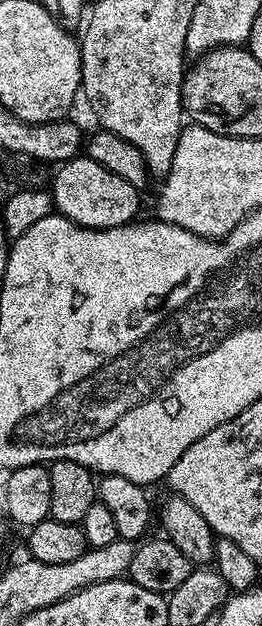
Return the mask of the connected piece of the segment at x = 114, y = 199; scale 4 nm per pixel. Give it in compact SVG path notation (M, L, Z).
M86 156L70 158L56 170L59 171L56 172L55 179L49 183L55 210L76 226L83 226L87 230L104 230L136 221L140 187L129 184L129 180L121 180L121 176L109 172L109 168L101 168L97 160Z

